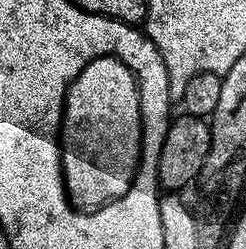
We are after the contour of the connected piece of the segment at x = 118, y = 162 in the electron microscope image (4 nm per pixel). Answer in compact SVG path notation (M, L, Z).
M103 55L90 61L90 65L86 65L86 69L82 69L78 77L74 77L64 98L64 121L60 128L60 168L64 174L64 189L68 192L68 202L77 209L95 209L104 203L121 199L126 189L130 189L136 170L140 168L140 136L140 87L136 84L136 74L121 59L112 55Z

